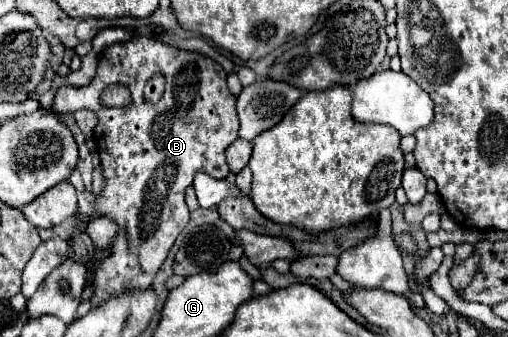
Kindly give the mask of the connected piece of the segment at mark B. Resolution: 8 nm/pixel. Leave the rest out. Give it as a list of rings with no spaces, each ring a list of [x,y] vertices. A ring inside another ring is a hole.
[[[155,27],[139,29],[139,35],[127,43],[115,43],[99,53],[99,67],[95,79],[87,87],[59,87],[55,93],[53,111],[55,113],[75,113],[77,109],[91,109],[97,113],[99,123],[95,127],[97,151],[101,157],[101,171],[105,179],[103,191],[95,197],[95,209],[101,217],[111,219],[117,223],[119,233],[125,231],[127,241],[127,255],[119,257],[119,247],[111,247],[111,255],[99,263],[91,287],[91,307],[99,307],[113,295],[121,295],[131,289],[147,289],[153,283],[155,273],[163,265],[171,245],[175,243],[177,235],[189,223],[189,209],[185,203],[185,191],[193,185],[193,177],[197,171],[203,171],[215,179],[225,179],[229,173],[229,165],[225,161],[225,149],[237,139],[239,131],[239,117],[235,111],[237,99],[231,95],[227,87],[227,73],[223,67],[205,57],[201,53],[181,51],[177,47],[165,45],[151,37]],[[153,75],[165,77],[165,93],[159,103],[147,105],[143,101],[143,87]],[[121,83],[131,91],[133,103],[131,107],[101,107],[99,95],[101,91],[111,85]]]

